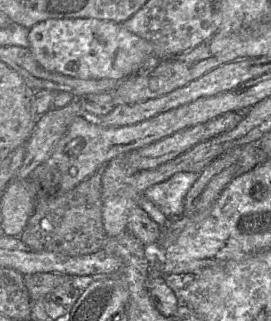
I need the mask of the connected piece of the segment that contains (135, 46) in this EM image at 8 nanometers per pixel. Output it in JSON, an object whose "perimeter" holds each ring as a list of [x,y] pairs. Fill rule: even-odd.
{"perimeter":[[[95,18],[42,21],[29,29],[28,42],[29,50],[42,68],[80,79],[124,80],[161,62],[153,58],[151,44],[128,31],[123,23]]]}

